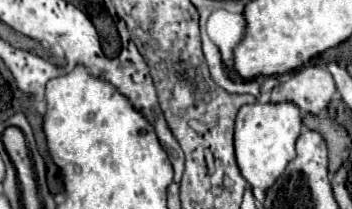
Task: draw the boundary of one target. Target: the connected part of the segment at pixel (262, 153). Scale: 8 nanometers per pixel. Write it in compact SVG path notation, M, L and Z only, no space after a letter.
M253 102L239 108L235 118L235 156L243 178L255 188L269 188L295 156L295 140L301 132L299 108L293 102Z

